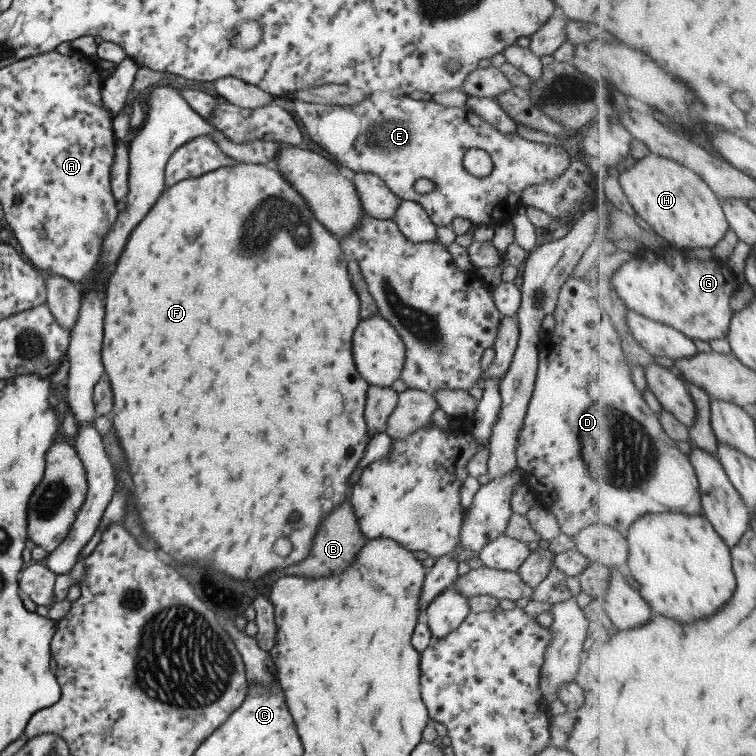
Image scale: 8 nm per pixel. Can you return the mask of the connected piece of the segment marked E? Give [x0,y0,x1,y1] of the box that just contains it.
[293,90,570,227]

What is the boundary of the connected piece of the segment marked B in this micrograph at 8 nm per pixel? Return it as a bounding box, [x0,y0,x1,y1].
[301,500,368,578]

